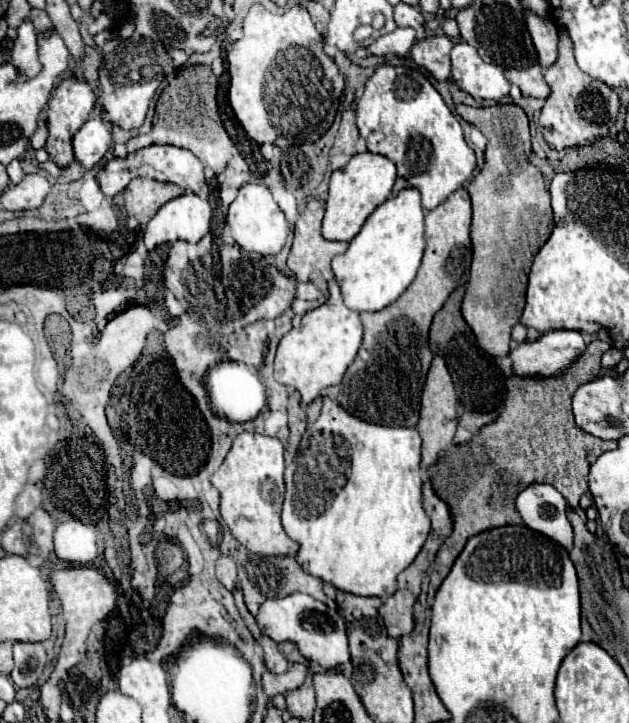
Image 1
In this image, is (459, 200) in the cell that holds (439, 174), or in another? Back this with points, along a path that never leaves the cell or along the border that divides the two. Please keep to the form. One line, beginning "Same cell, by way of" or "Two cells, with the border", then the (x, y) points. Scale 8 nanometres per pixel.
Two cells, with the border (426, 211), (435, 209), (436, 207), (438, 207), (438, 205), (440, 205), (440, 203), (443, 203), (452, 193), (454, 193), (456, 189), (463, 188)

